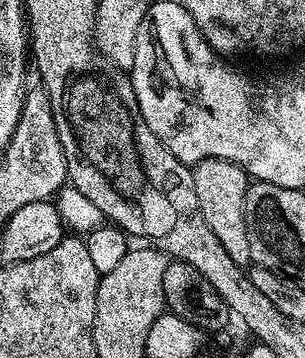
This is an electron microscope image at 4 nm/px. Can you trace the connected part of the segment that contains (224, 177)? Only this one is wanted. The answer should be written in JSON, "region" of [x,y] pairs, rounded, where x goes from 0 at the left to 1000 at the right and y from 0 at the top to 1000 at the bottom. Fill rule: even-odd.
{"region":[[[705,439],[652,453],[630,464],[630,475],[639,545],[652,545],[652,578],[666,589],[666,612],[679,612],[679,634],[705,645],[705,662],[731,679],[731,701],[744,701],[777,740],[813,743],[823,690],[810,679],[803,547],[823,514],[816,486],[770,453],[715,450]]]}

